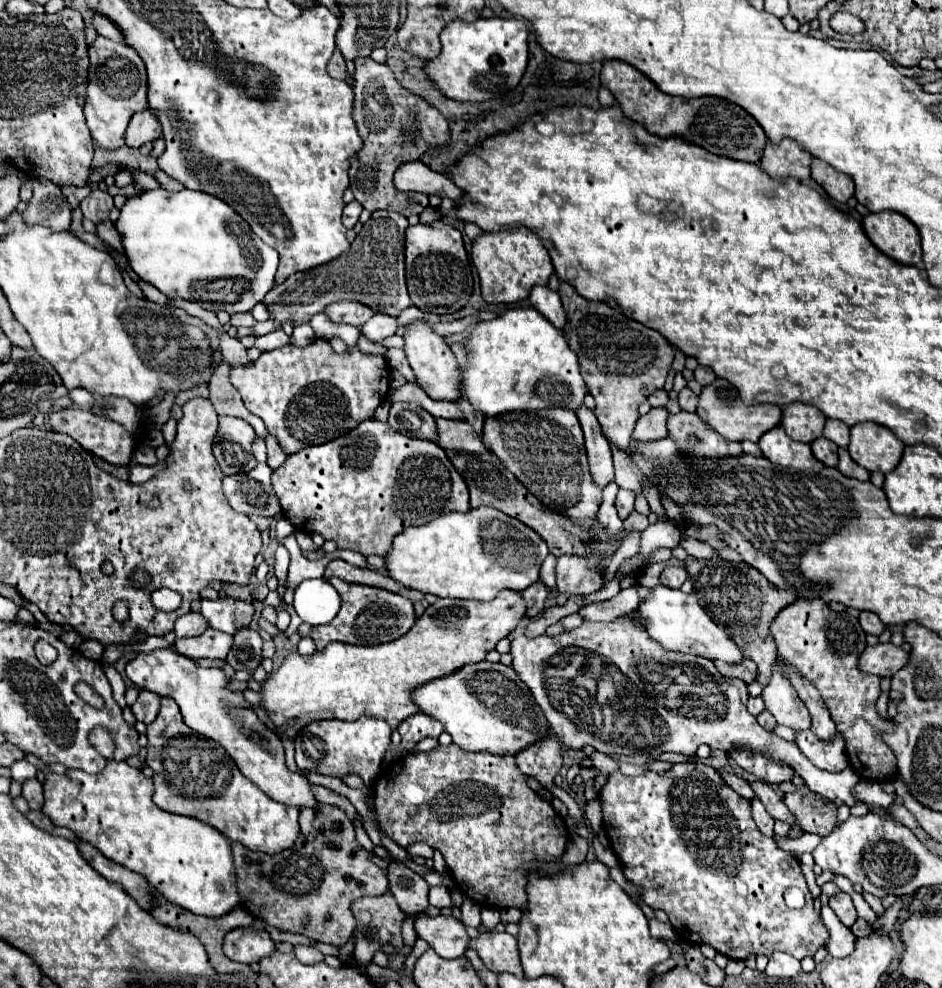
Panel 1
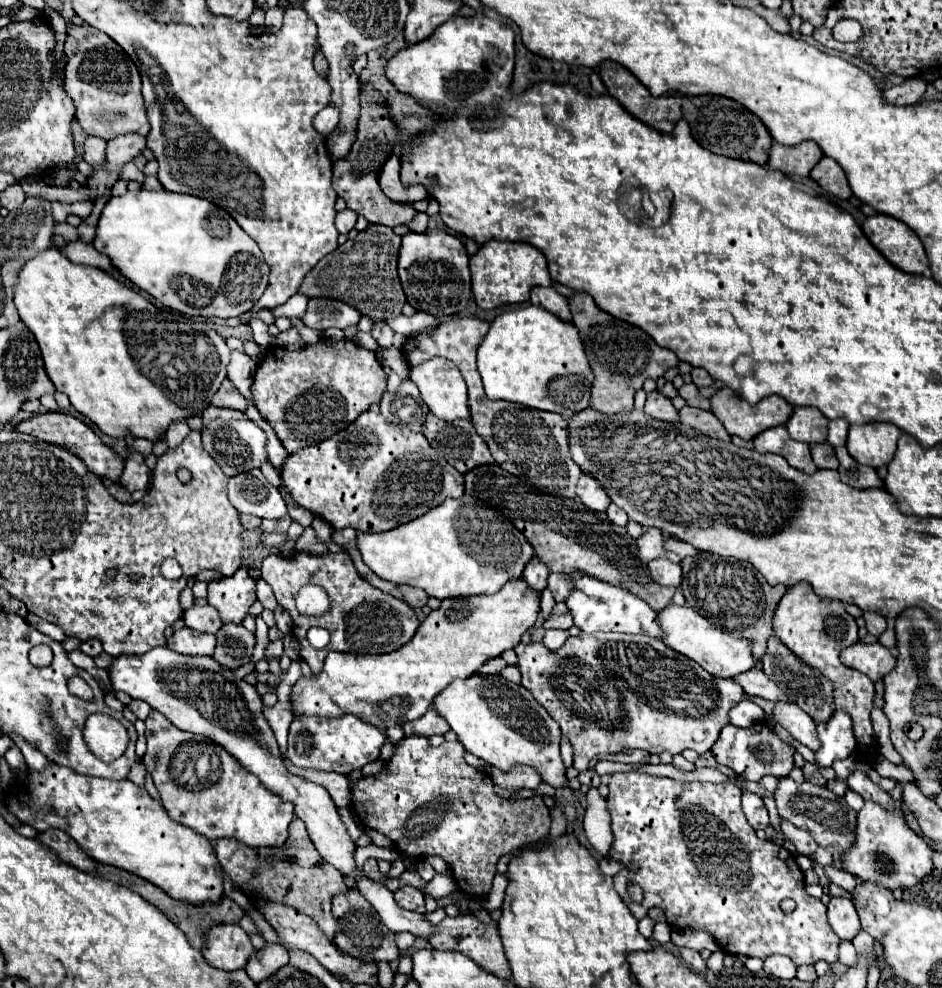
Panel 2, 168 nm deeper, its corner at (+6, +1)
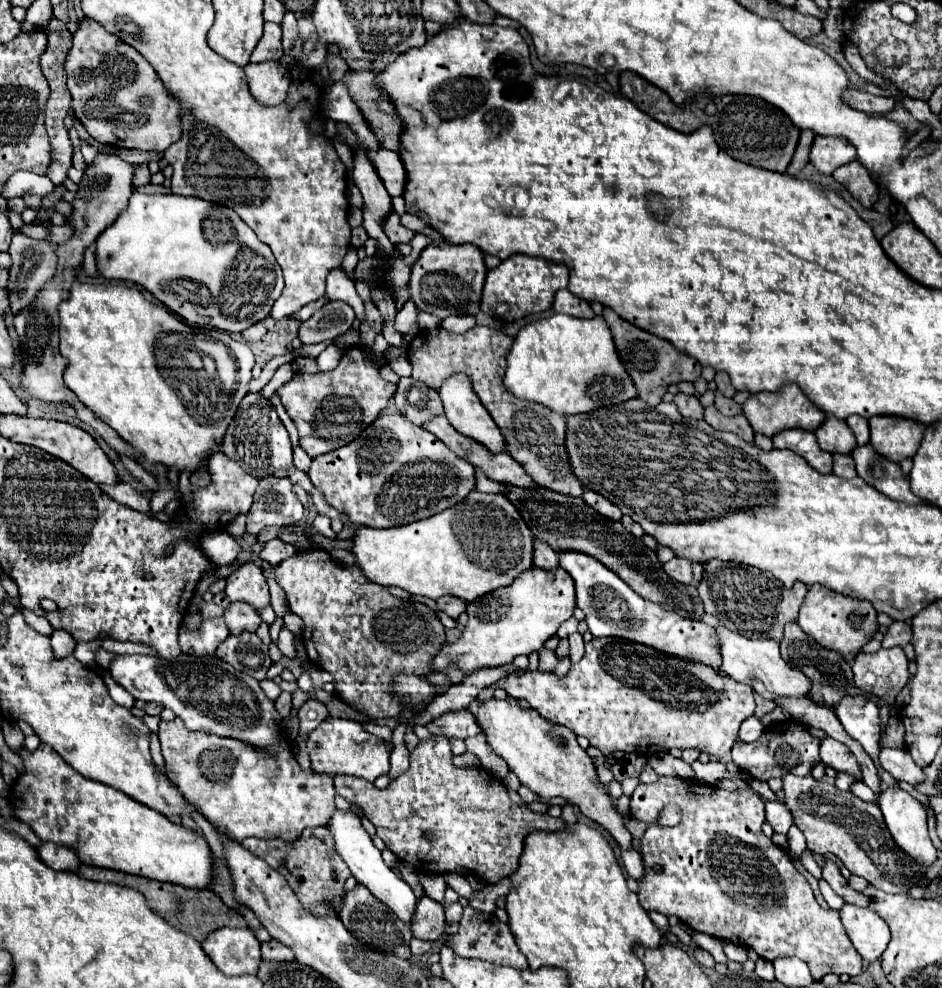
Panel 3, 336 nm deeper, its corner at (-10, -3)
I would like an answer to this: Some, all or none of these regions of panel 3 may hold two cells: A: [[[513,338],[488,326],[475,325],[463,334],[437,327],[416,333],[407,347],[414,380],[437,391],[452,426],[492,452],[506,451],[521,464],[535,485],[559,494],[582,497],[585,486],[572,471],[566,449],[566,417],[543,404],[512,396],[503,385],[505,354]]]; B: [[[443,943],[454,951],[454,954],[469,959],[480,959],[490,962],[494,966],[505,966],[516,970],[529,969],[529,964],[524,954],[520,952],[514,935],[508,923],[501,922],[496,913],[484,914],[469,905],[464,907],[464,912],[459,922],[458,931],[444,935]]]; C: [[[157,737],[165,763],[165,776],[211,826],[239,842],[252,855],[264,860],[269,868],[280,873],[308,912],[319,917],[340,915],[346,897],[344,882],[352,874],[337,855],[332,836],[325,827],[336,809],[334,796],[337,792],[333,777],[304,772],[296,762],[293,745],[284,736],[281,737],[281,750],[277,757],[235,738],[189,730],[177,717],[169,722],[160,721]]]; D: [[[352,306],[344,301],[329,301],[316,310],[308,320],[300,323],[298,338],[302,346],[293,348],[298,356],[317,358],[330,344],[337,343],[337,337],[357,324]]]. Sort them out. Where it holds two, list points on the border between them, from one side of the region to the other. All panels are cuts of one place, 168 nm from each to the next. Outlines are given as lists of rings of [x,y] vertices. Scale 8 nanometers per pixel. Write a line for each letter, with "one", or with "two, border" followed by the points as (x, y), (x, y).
A: two, border (437, 391), (440, 384), (452, 373), (463, 372), (501, 433), (505, 450)
B: one
C: two, border (324, 826), (306, 827), (291, 842), (284, 842), (279, 838), (249, 836), (239, 843)
D: two, border (335, 339), (333, 337), (317, 343), (304, 343), (302, 345)

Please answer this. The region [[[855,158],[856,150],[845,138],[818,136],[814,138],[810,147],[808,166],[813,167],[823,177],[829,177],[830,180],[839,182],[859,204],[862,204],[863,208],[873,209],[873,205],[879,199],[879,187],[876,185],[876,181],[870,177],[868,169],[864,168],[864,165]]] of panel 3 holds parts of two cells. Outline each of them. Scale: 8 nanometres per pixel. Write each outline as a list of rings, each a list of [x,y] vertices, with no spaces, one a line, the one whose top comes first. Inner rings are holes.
[[[818,136],[810,147],[808,166],[829,177],[836,168],[855,158],[856,150],[845,138]]]
[[[858,160],[839,166],[829,176],[830,180],[839,182],[863,208],[873,209],[879,199],[879,187],[870,177],[870,172]]]

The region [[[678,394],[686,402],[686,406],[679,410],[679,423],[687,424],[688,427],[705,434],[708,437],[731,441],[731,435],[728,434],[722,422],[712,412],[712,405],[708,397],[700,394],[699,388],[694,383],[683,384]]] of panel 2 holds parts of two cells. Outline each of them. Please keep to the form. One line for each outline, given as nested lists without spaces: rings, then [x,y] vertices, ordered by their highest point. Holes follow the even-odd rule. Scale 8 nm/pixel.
[[[694,383],[683,384],[680,390],[678,389],[678,394],[682,396],[685,400],[687,406],[693,406],[693,408],[698,408],[700,410],[712,411],[712,405],[708,397],[700,394],[699,388]]]
[[[686,405],[679,410],[679,423],[687,424],[688,427],[694,428],[708,437],[725,442],[731,441],[731,435],[728,434],[722,422],[712,411],[700,410]]]

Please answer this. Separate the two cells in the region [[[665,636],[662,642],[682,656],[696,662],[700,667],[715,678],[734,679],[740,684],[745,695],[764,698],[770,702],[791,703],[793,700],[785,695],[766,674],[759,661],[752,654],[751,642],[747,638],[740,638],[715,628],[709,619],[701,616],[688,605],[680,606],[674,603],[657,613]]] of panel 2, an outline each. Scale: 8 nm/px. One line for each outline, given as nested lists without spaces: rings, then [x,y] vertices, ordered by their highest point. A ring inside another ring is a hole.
[[[671,603],[657,613],[657,620],[665,633],[662,642],[680,655],[696,662],[715,678],[733,679],[760,664],[755,660],[751,642],[747,638],[735,637],[726,631],[715,628],[709,619],[704,618],[688,605],[680,606]]]
[[[761,664],[756,665],[749,672],[744,672],[733,678],[740,684],[745,695],[764,698],[770,702],[791,703],[793,700],[785,695],[781,688],[776,685],[766,674]]]

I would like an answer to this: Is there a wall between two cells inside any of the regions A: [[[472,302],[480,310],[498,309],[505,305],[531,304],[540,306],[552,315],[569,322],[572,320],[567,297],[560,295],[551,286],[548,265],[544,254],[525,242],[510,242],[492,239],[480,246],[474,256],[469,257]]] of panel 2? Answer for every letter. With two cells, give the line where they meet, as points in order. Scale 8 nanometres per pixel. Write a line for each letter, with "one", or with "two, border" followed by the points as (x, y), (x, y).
A: two, border (550, 285), (536, 285), (530, 291), (529, 303)

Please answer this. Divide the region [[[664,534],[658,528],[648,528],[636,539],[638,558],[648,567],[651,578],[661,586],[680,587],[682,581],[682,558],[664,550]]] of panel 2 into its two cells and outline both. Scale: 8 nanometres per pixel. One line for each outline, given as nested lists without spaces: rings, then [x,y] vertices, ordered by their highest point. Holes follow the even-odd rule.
[[[648,528],[642,536],[636,539],[638,558],[640,558],[644,566],[647,567],[654,558],[661,558],[662,556],[668,558],[671,562],[681,565],[683,559],[678,554],[664,550],[662,546],[663,537],[663,532],[658,528]]]
[[[654,558],[648,564],[648,571],[651,578],[661,586],[680,587],[682,581],[682,568],[668,558]]]

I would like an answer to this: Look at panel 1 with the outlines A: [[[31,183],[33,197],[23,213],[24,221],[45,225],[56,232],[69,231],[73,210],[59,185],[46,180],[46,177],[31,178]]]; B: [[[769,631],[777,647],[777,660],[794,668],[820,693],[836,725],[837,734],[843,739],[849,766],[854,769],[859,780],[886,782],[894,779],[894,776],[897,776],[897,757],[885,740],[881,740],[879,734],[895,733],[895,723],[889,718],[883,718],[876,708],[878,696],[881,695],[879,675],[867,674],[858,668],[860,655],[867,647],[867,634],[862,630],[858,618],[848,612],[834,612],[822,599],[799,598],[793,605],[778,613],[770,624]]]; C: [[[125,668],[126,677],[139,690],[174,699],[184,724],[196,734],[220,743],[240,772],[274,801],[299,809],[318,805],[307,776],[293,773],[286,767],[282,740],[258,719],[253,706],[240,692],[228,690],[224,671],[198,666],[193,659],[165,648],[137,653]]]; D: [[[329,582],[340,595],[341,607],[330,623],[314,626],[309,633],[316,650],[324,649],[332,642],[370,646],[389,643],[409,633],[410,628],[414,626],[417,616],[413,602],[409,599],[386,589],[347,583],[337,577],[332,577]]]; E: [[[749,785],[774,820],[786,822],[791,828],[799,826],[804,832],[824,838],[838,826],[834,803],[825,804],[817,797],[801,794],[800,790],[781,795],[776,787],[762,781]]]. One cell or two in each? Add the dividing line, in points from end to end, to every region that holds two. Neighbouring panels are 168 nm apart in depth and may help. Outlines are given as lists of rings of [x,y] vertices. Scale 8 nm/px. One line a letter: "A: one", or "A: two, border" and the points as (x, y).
A: one
B: one
C: one
D: one
E: two, border (782, 795), (783, 803), (797, 825)

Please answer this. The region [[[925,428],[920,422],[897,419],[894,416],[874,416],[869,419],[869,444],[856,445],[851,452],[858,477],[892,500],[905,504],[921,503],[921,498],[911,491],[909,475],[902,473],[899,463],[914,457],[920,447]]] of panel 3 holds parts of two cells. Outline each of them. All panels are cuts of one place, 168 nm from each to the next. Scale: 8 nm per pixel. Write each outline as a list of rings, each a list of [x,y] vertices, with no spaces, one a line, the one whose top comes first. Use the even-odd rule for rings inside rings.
[[[874,416],[869,419],[869,444],[890,462],[912,459],[920,447],[926,426],[910,419]]]
[[[871,444],[856,445],[851,455],[858,477],[878,492],[905,504],[922,502],[911,491],[909,475],[902,473],[899,463],[885,459]]]

